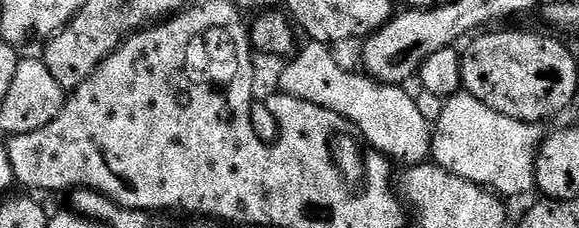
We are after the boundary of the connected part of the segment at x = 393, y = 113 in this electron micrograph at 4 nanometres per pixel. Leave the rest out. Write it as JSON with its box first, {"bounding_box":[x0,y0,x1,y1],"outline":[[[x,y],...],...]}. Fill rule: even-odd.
{"bounding_box":[277,42,445,166],"outline":[[[306,42],[306,47],[296,52],[288,60],[289,63],[281,71],[277,83],[282,92],[291,97],[299,97],[303,101],[307,101],[311,105],[319,105],[323,109],[330,109],[333,113],[337,113],[344,119],[351,122],[360,131],[362,138],[369,146],[376,148],[378,152],[386,158],[403,161],[405,165],[416,166],[418,163],[426,162],[432,154],[432,125],[435,125],[442,116],[445,108],[444,98],[437,94],[433,94],[427,90],[418,90],[417,102],[405,91],[404,86],[398,84],[381,84],[362,72],[355,73],[350,68],[341,66],[339,69],[339,103],[333,103],[333,62],[338,59],[336,54],[331,51],[328,43]]]}

